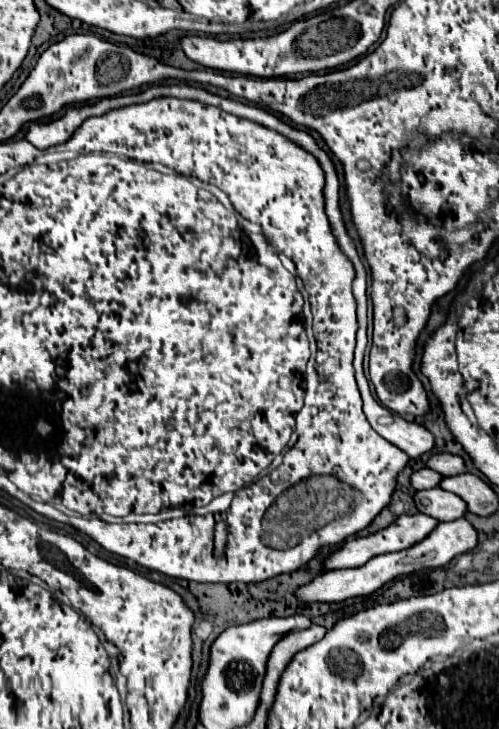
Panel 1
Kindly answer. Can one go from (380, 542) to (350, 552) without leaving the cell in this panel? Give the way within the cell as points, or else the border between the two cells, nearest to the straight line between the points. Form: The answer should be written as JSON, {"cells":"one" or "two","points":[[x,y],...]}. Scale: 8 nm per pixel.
{"cells":"one","points":[[365,543]]}

